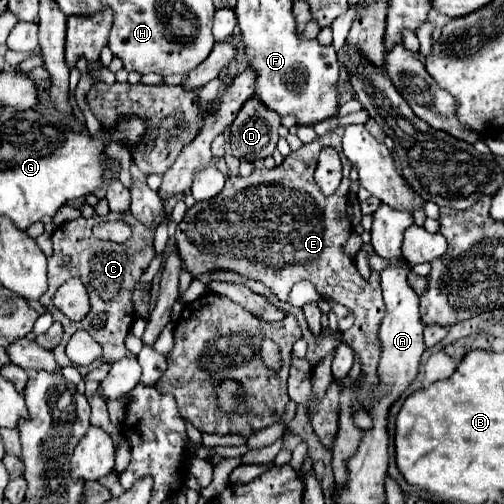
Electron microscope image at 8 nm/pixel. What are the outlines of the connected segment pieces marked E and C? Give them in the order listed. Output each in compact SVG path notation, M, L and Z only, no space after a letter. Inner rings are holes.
M337 128L327 138L317 138L311 144L303 144L297 152L291 152L281 166L275 166L273 170L255 166L255 170L247 178L239 178L239 176L227 178L227 184L225 184L223 192L217 194L217 198L205 200L205 202L195 202L187 210L185 218L177 226L175 236L177 236L179 254L183 258L183 266L193 276L211 274L215 270L233 270L233 272L241 274L243 278L263 282L283 302L287 300L287 296L289 296L295 282L311 280L319 294L331 296L335 302L345 304L355 314L355 326L345 330L343 338L345 338L345 342L349 346L353 346L353 350L361 358L363 386L359 388L359 402L363 404L363 400L369 396L369 392L377 386L377 364L379 364L379 356L381 356L381 346L379 346L377 332L379 332L381 318L385 316L385 304L383 304L383 298L381 298L379 274L373 272L371 282L365 282L359 276L359 272L355 268L355 262L341 252L341 246L351 236L351 222L349 222L347 212L345 212L347 210L349 182L351 182L349 180L351 164L341 154L341 136L343 136L343 128ZM325 146L335 148L339 152L341 164L343 164L341 186L331 196L323 196L321 188L317 186L317 182L313 178L315 168L317 168L319 152Z
M109 212L107 216L93 216L93 218L77 218L71 220L67 224L61 224L53 236L53 256L49 258L49 290L39 298L39 302L53 314L53 318L57 322L61 322L63 326L63 340L61 344L53 350L55 358L61 366L75 366L67 354L65 354L65 344L71 338L73 332L85 328L103 348L103 358L109 362L115 362L123 356L129 356L131 352L125 348L125 336L131 330L131 324L135 320L135 310L133 310L133 302L131 302L131 290L133 286L139 282L141 274L147 270L149 262L155 256L153 250L153 230L149 230L147 226L139 224L137 220L133 220L133 216L127 214L117 214L117 212ZM107 220L121 220L127 222L133 230L131 238L125 244L115 244L115 242L105 242L105 240L95 240L91 228L97 222L107 222ZM79 276L87 290L89 290L89 298L91 298L91 312L83 322L71 322L67 320L61 312L57 312L57 308L53 308L51 304L51 296L55 294L55 290L69 278Z

